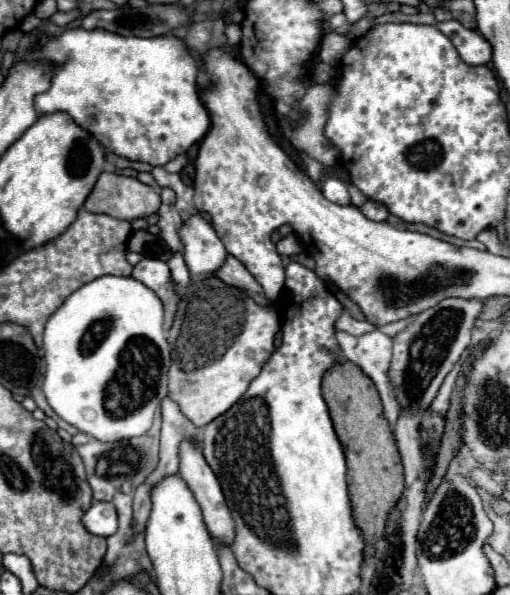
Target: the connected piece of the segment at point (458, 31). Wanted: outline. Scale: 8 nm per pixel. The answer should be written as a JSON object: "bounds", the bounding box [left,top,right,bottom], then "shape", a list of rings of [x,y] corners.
{"bounds":[435,20,491,66],"shape":[[[457,20],[437,22],[435,28],[441,30],[455,44],[463,62],[471,66],[479,66],[491,60],[491,44],[477,30],[469,30]]]}

